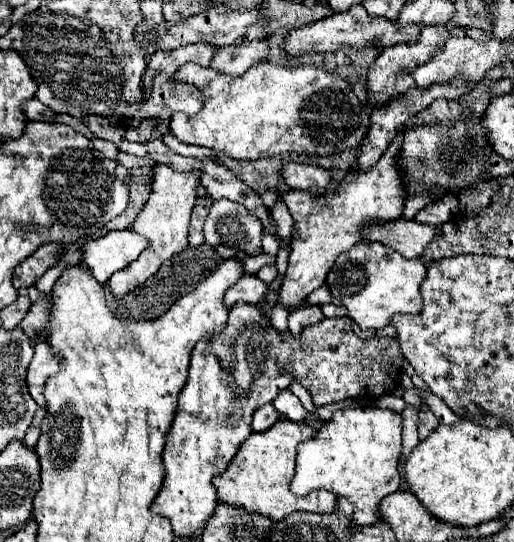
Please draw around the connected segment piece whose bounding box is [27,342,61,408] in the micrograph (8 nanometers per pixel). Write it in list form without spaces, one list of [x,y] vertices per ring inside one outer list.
[[[47,342],[35,344],[35,356],[27,368],[27,390],[37,402],[37,406],[45,408],[45,398],[43,398],[43,384],[47,376],[59,372],[61,364],[59,360],[51,354],[51,348]]]

